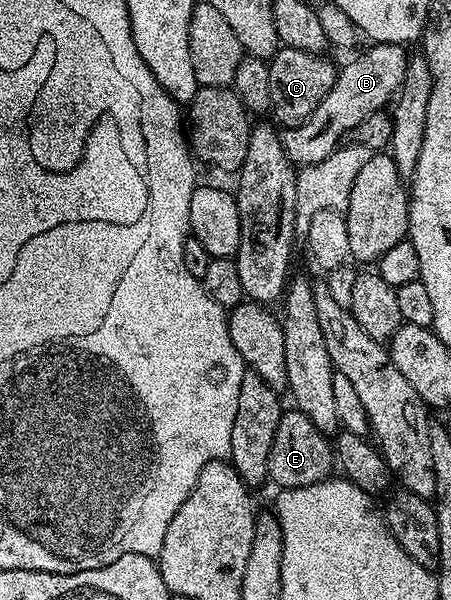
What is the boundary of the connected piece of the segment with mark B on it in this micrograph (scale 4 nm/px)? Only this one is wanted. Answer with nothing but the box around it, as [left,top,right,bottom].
[282,43,409,166]

